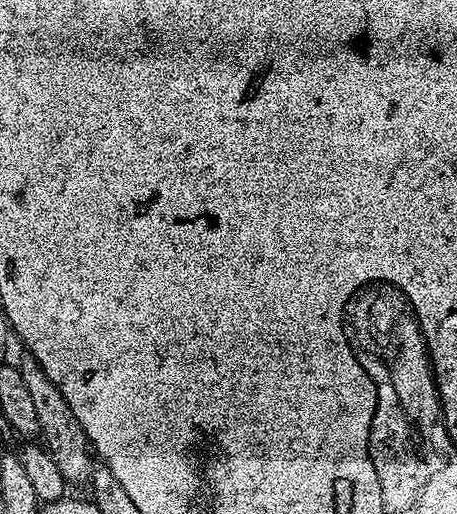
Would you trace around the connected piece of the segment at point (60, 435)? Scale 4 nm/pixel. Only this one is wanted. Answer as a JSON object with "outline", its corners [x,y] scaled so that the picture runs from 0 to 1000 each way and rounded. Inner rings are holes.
{"outline":[[[55,693],[55,698],[42,704],[42,718],[50,732],[50,747],[59,747],[59,765],[68,768],[68,780],[77,786],[77,802],[85,807],[85,852],[98,875],[118,891],[144,940],[193,940],[204,922],[208,895],[199,885],[195,852],[182,840],[182,825],[164,817],[155,786],[138,778],[138,763],[129,763],[129,755],[107,737],[103,724],[94,724],[90,710],[70,693]]]}

